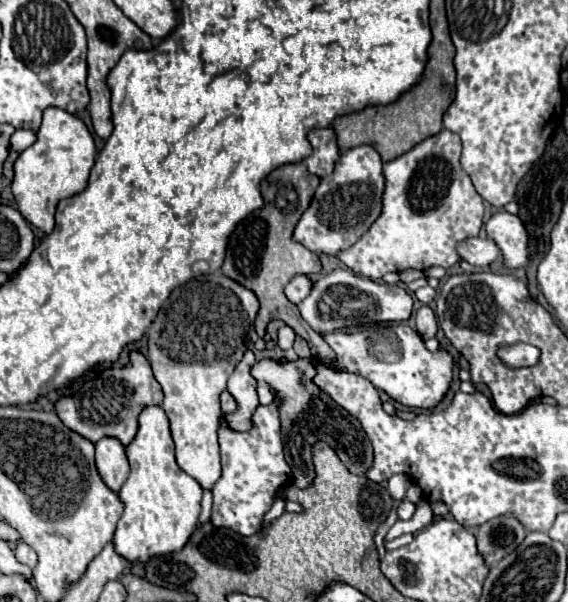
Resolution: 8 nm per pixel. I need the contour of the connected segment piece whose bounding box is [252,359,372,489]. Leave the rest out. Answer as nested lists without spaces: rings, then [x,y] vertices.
[[[298,359],[294,363],[280,365],[276,361],[258,361],[252,367],[252,377],[256,381],[266,381],[272,389],[278,391],[282,399],[280,419],[282,419],[282,443],[284,443],[284,455],[286,463],[292,469],[292,483],[298,489],[306,489],[314,481],[314,463],[312,463],[312,447],[318,441],[328,443],[338,457],[344,461],[348,471],[356,475],[364,475],[366,469],[372,465],[372,445],[366,437],[360,423],[346,413],[342,407],[338,407],[326,393],[322,393],[314,383],[312,377],[316,373],[316,363],[312,359]]]

